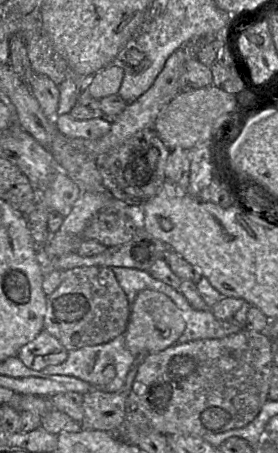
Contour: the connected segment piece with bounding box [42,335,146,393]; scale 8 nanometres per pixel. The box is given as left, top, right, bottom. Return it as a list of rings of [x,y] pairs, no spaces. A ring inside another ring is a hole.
[[[124,335],[110,342],[95,346],[86,346],[69,351],[65,362],[51,365],[42,371],[47,375],[66,375],[81,379],[91,384],[95,389],[115,393],[120,392],[131,368],[137,368],[146,355],[133,355],[126,347]]]

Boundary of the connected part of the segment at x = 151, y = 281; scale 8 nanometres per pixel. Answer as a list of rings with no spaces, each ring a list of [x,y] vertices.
[[[111,267],[119,285],[124,290],[130,304],[133,303],[136,296],[145,289],[155,290],[167,295],[173,302],[180,307],[178,302],[181,301],[179,294],[186,299],[177,289],[154,278],[148,271],[127,268],[127,267]]]

